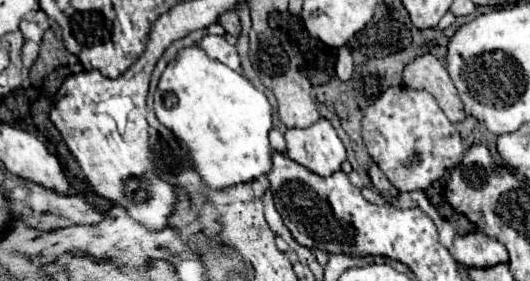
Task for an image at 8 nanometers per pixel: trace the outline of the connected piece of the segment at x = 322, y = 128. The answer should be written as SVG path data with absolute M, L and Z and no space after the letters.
M323 117L307 129L287 129L285 141L287 157L321 177L339 171L345 161L345 147L341 139L333 125Z

